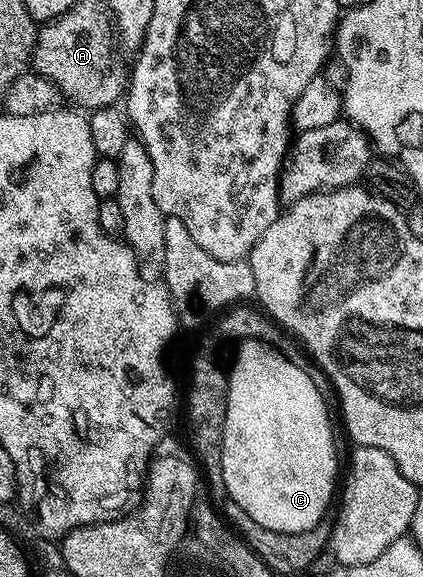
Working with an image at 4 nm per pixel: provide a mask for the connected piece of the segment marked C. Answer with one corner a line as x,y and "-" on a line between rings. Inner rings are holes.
247,338
238,346
241,347
233,358
233,367
230,365
227,370
225,435
221,445
225,490
255,524
271,532
302,534
318,529
339,486
337,446
333,443
329,406
312,376
291,359
284,358
276,345
260,338

